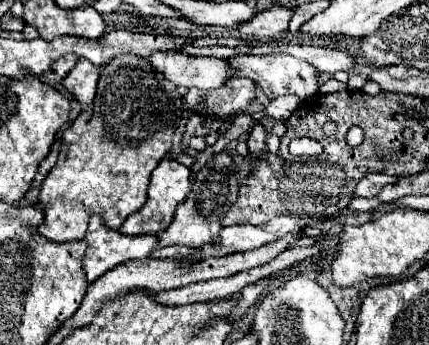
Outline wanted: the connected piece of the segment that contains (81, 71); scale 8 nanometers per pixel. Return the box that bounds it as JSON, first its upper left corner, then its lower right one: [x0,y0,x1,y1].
[63,59,99,111]

